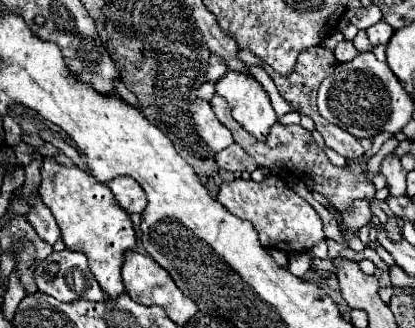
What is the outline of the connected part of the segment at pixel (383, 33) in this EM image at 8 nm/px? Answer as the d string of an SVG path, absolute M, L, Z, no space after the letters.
M378 21L376 25L368 27L366 33L368 33L368 39L370 39L372 47L376 47L380 43L388 43L390 37L392 37L392 33L394 33L394 29L386 21Z

